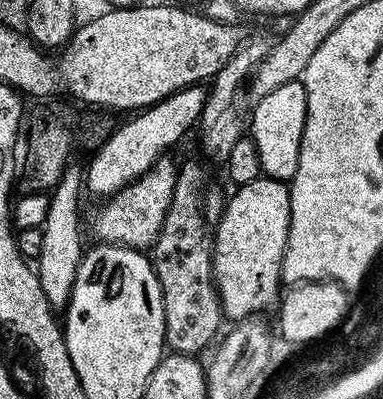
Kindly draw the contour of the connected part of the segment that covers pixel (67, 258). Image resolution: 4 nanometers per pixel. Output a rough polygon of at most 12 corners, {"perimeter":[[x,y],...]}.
{"perimeter":[[85,167],[51,191],[34,269],[53,310],[67,307],[86,245]]}

